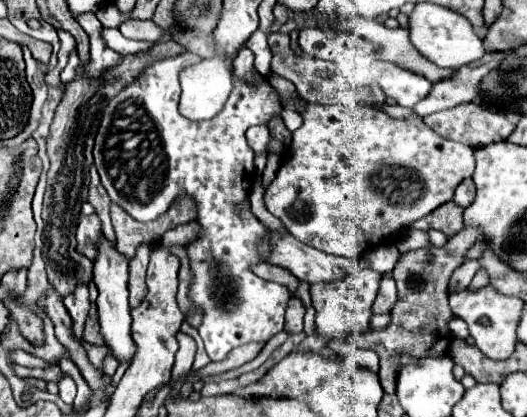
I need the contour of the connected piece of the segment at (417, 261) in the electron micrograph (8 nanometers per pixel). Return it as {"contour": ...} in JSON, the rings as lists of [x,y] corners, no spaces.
{"contour":[[[463,227],[461,231],[457,231],[457,235],[449,237],[443,247],[429,245],[425,249],[403,253],[391,273],[399,289],[399,301],[391,311],[391,323],[385,329],[351,333],[347,337],[347,343],[361,347],[361,349],[373,349],[379,355],[379,379],[381,379],[381,387],[385,393],[393,395],[397,389],[397,383],[395,383],[397,381],[397,359],[401,359],[401,355],[413,355],[415,359],[427,359],[427,357],[441,357],[449,353],[453,333],[449,331],[447,325],[451,319],[455,319],[447,303],[449,277],[465,261],[467,251],[473,247],[479,235],[481,235],[479,227]]]}

